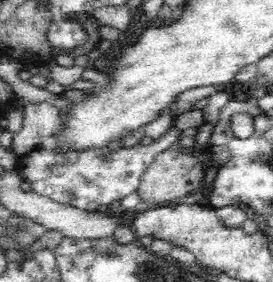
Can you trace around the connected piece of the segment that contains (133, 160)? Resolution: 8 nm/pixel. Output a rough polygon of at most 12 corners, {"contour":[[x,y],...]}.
{"contour":[[173,129],[153,145],[17,163],[35,193],[97,211],[141,187]]}

